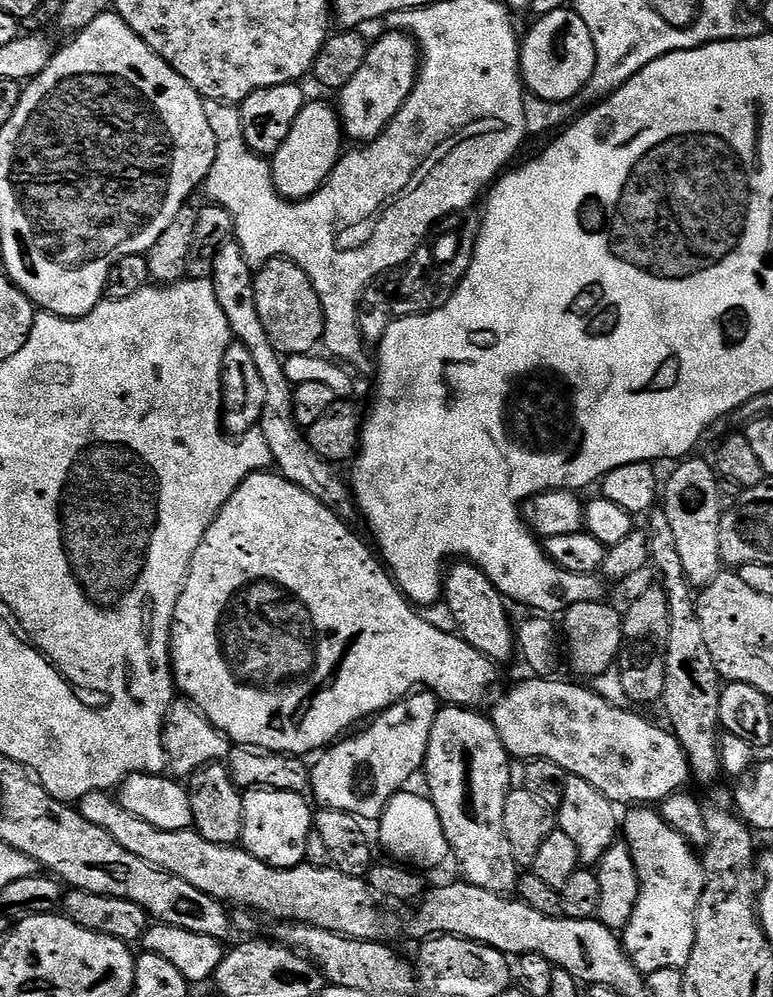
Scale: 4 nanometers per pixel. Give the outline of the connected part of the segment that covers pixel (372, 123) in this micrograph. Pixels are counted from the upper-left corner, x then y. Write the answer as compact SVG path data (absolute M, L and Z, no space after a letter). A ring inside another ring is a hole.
M399 30L385 33L377 44L369 47L366 62L362 62L358 74L354 74L354 78L350 78L350 82L346 82L346 86L338 92L338 115L343 135L356 140L352 142L360 146L378 139L385 132L389 122L410 98L420 75L421 54L417 41L409 33Z

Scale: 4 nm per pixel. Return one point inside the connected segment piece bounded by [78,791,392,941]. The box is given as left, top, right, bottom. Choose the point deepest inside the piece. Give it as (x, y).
(325, 898)

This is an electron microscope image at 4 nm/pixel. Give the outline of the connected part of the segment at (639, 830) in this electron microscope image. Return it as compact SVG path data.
M636 806L628 817L622 820L622 840L632 851L636 873L640 879L638 902L634 906L634 914L622 933L624 952L630 962L645 977L654 974L654 970L684 969L690 962L690 950L694 950L696 937L696 911L704 889L704 861L694 853L693 845L667 824L659 811L648 806Z

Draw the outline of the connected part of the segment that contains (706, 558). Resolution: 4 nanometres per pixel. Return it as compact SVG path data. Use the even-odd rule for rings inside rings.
M684 458L662 484L662 507L674 530L675 545L682 560L684 577L693 589L702 590L722 571L718 530L722 511L718 506L719 479L716 469L704 460Z

